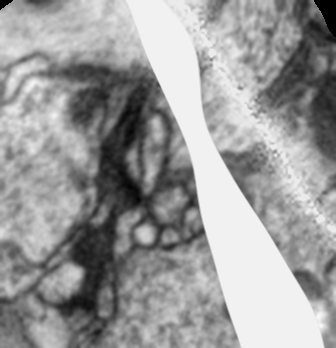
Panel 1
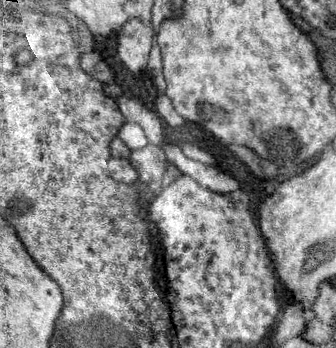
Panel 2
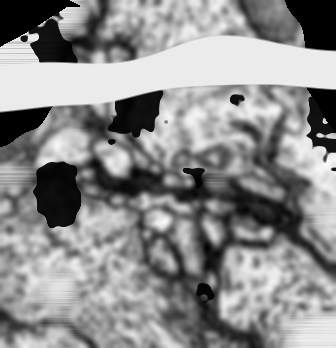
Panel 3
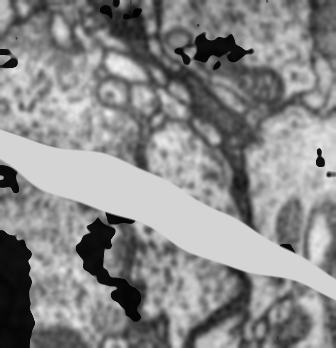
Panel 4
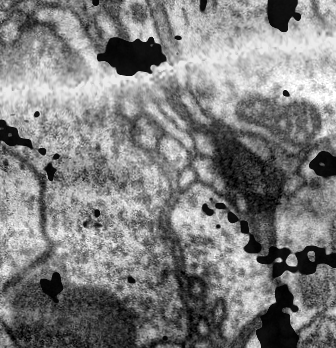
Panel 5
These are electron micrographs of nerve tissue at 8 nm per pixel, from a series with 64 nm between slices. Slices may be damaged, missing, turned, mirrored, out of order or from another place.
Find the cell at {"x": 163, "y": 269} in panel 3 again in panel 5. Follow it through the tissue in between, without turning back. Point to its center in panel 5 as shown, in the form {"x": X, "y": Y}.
{"x": 145, "y": 133}

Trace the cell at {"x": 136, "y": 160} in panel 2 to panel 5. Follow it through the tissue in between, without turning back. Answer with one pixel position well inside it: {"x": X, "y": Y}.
{"x": 172, "y": 151}

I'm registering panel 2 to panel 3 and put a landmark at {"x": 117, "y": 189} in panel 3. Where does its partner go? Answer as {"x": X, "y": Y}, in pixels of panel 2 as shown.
{"x": 114, "y": 80}

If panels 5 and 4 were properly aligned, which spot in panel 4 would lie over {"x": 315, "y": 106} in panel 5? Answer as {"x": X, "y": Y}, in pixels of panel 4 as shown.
{"x": 279, "y": 65}

